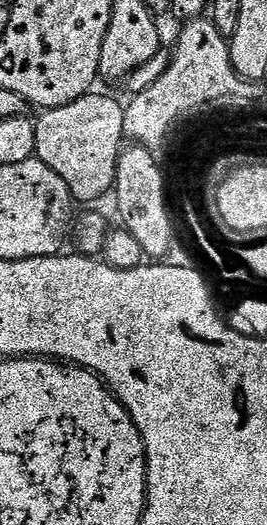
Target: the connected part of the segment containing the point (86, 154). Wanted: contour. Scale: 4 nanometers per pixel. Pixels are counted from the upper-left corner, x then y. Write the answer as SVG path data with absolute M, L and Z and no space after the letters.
M81 96L68 106L47 108L36 120L36 156L52 166L68 184L75 201L98 200L109 193L117 178L118 156L124 147L125 107L110 96Z

